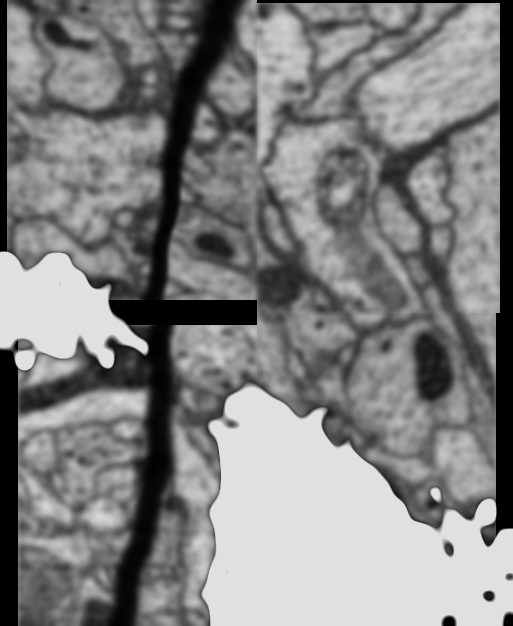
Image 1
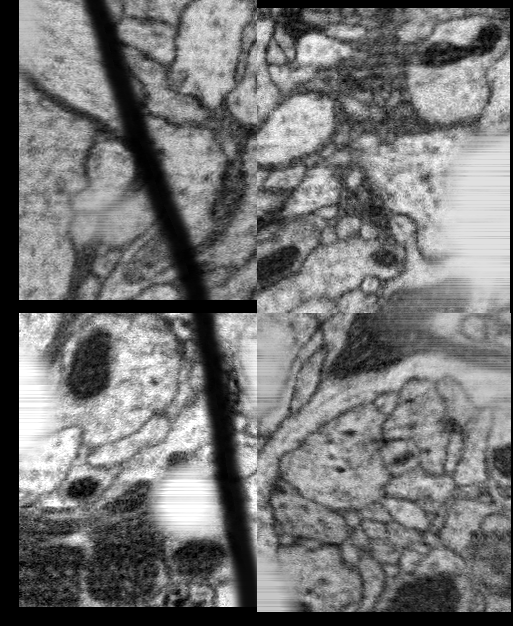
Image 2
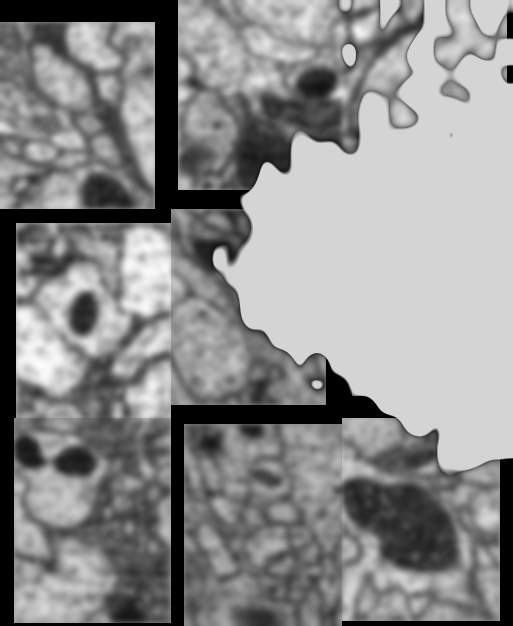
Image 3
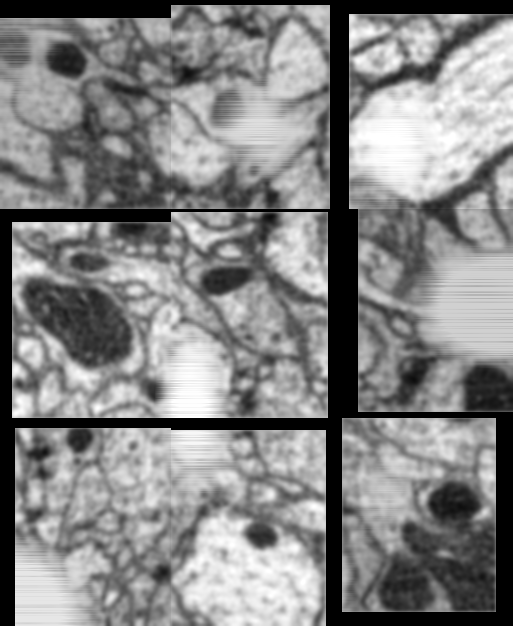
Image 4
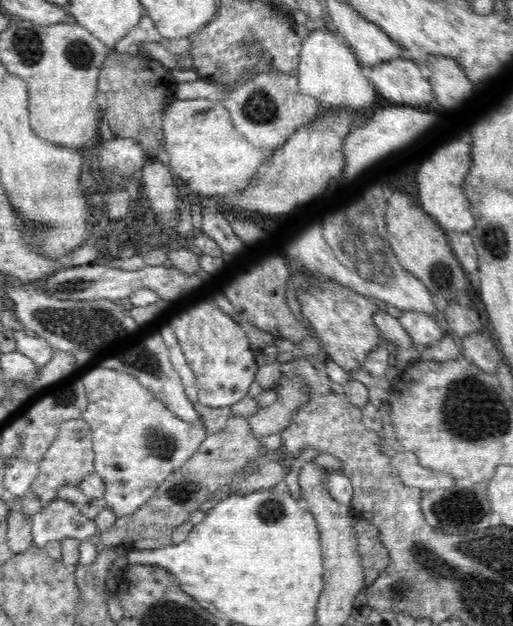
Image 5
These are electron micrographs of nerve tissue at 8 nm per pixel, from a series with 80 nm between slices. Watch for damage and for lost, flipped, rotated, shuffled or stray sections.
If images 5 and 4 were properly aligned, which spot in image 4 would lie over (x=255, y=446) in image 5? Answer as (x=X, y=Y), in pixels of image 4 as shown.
(x=236, y=468)

